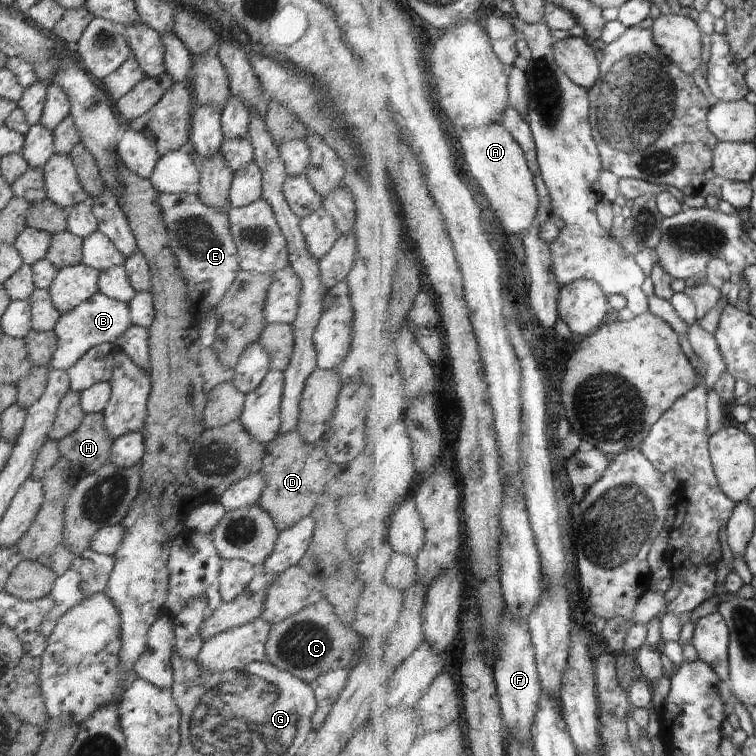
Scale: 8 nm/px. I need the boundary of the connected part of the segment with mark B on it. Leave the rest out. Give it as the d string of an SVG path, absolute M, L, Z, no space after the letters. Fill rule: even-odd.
M98 291L90 300L82 302L78 308L61 314L56 326L53 328L57 336L57 348L50 360L49 369L67 371L83 354L86 354L92 347L104 343L115 345L123 332L132 325L130 320L130 309L128 304L108 298Z

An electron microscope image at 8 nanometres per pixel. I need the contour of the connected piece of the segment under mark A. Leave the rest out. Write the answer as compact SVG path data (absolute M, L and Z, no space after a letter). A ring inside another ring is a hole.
M502 121L488 126L466 130L460 135L462 155L470 166L471 174L478 178L480 186L490 198L489 202L498 212L499 220L508 232L526 234L533 229L541 209L541 195L537 187L537 177L521 143Z

